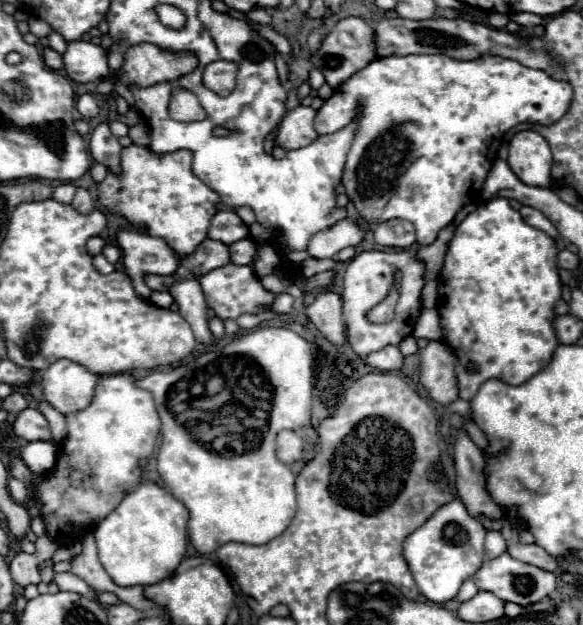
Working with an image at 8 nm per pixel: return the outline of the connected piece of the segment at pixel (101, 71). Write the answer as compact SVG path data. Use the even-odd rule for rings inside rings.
M69 42L69 50L63 54L67 76L75 82L99 82L111 74L107 66L107 50L91 42Z

